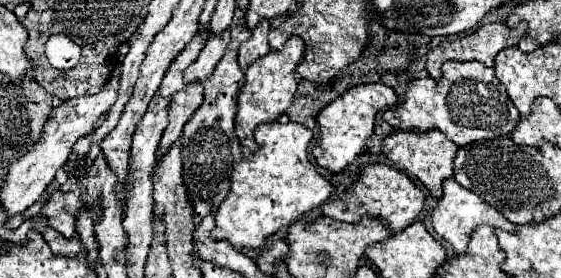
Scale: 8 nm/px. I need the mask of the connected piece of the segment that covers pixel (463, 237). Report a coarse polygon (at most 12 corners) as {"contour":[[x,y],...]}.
{"contour":[[446,179],[434,231],[466,253],[478,225],[516,231],[498,209]]}

